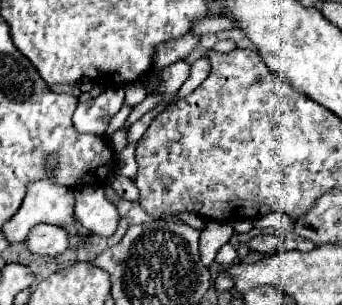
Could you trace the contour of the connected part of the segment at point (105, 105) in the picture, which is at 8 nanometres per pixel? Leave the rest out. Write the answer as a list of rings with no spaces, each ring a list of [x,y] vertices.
[[[109,86],[97,98],[79,102],[73,114],[73,124],[83,134],[103,136],[109,120],[119,112],[125,100],[125,86]]]

